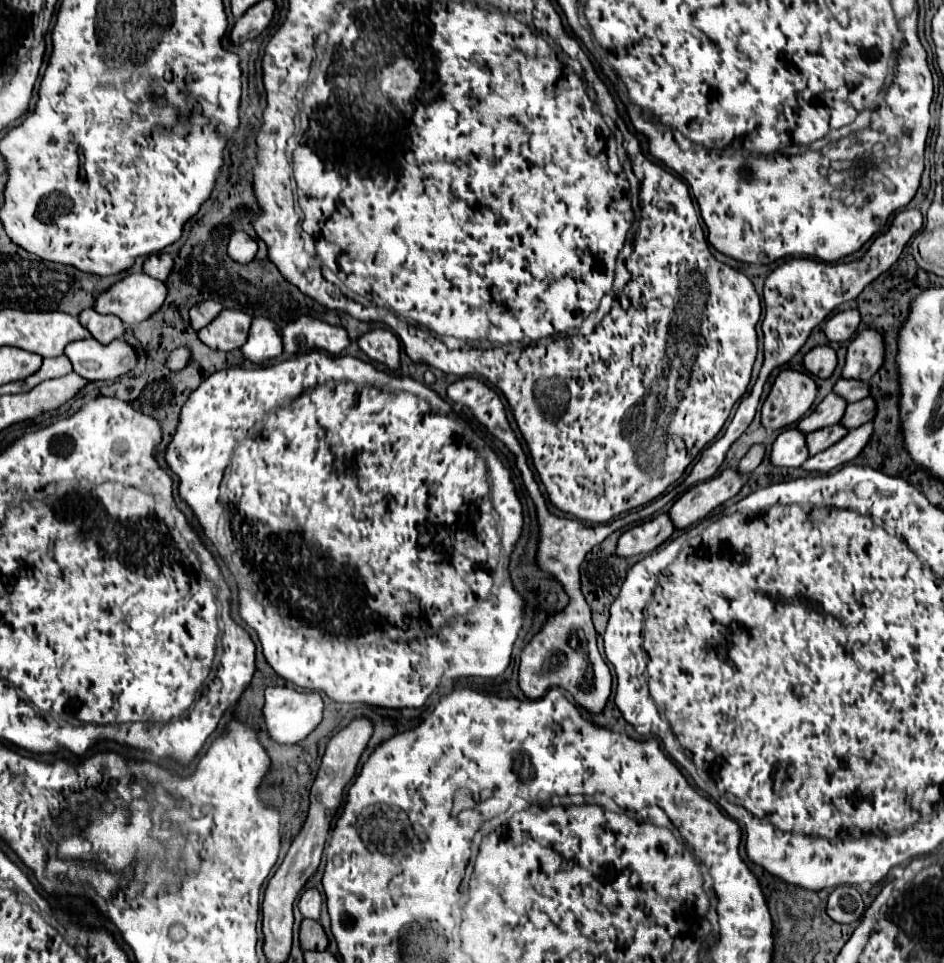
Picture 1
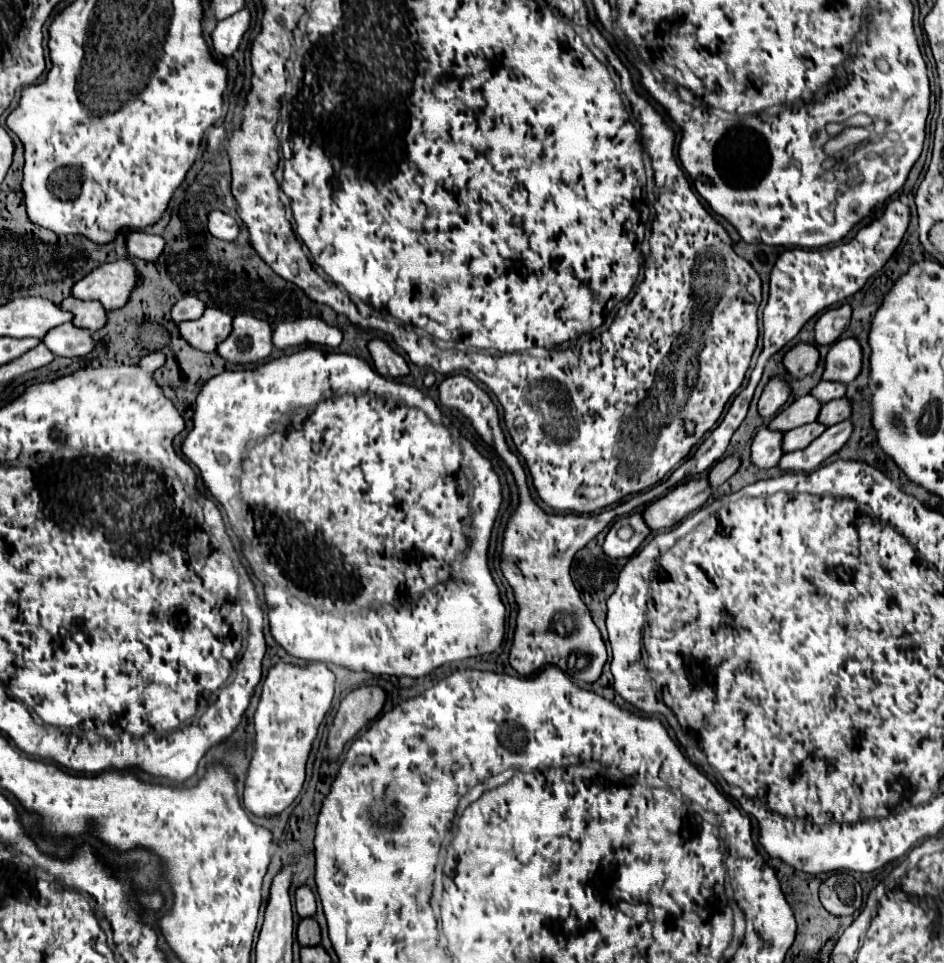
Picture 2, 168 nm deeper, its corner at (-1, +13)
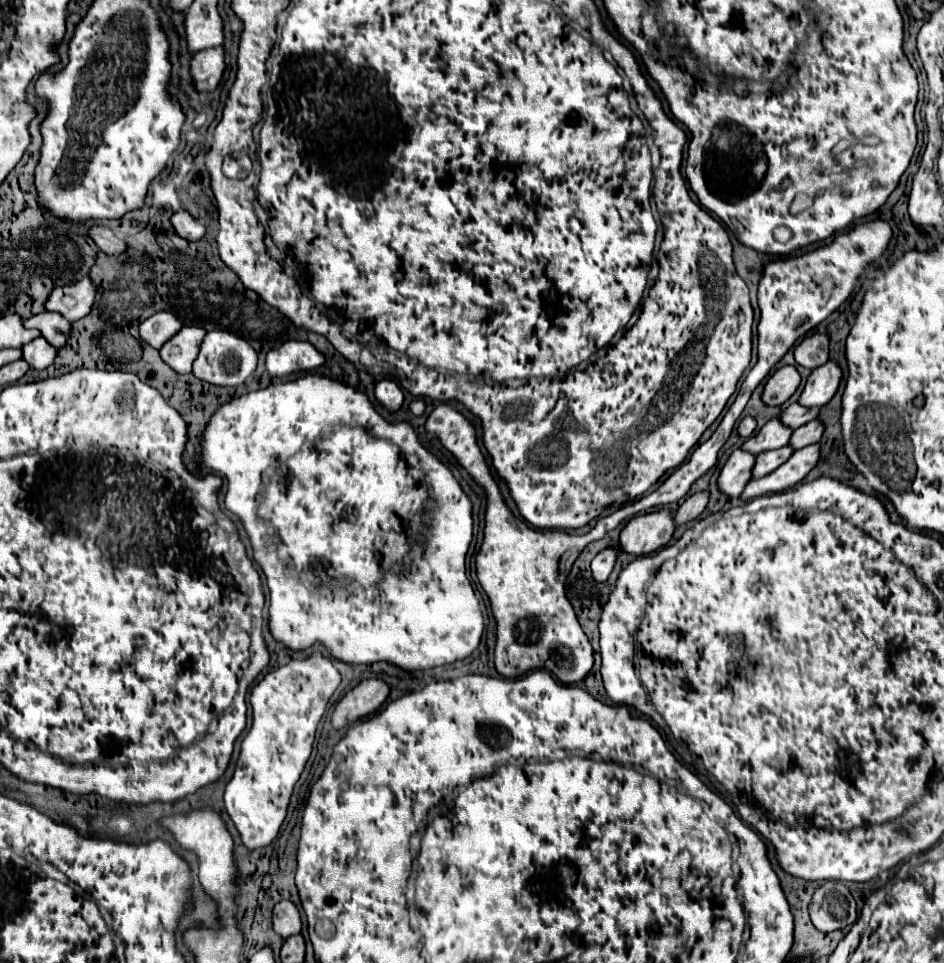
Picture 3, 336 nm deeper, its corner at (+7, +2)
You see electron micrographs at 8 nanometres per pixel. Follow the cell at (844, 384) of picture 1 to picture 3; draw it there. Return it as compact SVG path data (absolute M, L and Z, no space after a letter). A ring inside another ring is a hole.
M792 403L784 413L780 415L780 421L792 429L798 429L800 425L816 419L820 413L818 407L800 407L800 403Z

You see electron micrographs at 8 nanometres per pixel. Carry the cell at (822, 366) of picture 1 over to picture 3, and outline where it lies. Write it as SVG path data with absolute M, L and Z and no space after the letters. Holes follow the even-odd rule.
M784 365L776 369L776 373L768 379L762 393L762 401L766 405L782 405L794 395L798 385L800 385L798 369L794 365Z

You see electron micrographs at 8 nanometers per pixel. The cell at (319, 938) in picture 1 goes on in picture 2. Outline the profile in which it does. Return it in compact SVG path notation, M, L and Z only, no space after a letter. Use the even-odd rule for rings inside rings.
M314 918L300 920L298 942L300 942L300 946L318 946L320 944L320 926Z

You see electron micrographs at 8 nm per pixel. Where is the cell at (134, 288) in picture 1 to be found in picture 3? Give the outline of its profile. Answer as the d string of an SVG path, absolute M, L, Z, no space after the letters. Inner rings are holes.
M84 277L74 285L56 287L46 301L46 309L60 313L68 321L78 321L92 311L92 301L96 301L96 283Z

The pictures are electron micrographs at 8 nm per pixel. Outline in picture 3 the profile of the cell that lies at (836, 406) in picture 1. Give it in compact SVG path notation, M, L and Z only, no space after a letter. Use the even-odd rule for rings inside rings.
M772 419L768 421L756 435L752 435L750 439L744 441L742 449L758 455L762 451L770 451L770 449L780 449L784 445L788 445L788 439L792 437L792 431L790 427L784 427L780 423L780 419Z

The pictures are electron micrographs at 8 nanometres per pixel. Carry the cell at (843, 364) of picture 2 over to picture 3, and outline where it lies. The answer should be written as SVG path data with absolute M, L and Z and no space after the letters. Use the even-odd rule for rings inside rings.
M828 359L824 365L816 367L810 373L798 403L804 405L804 407L822 407L822 405L826 405L836 395L836 391L840 387L840 381L842 381L840 365L832 359Z

